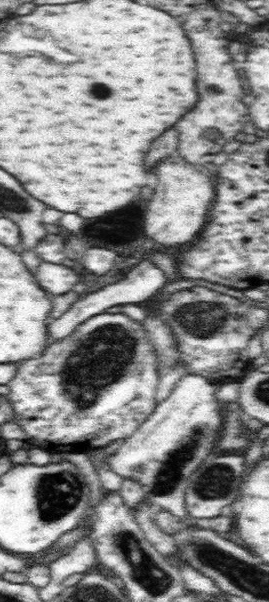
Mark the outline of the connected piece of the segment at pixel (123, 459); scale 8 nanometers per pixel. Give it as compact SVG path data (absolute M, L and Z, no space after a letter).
M184 375L174 386L170 395L157 405L152 415L146 418L128 438L121 440L119 448L114 454L106 454L103 466L110 472L120 476L123 480L137 482L143 490L145 500L154 504L157 510L163 510L176 517L184 529L202 528L199 518L190 516L186 506L186 487L189 476L196 470L198 464L214 450L214 438L219 434L218 426L221 422L222 403L216 399L216 392L220 385L201 376Z

